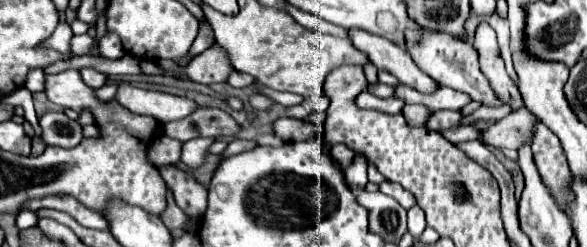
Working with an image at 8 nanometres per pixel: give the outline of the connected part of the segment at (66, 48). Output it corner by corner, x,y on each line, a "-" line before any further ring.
60,23
60,25
54,29
54,33
52,33
48,39
44,39
40,45
46,47
46,49
54,49
54,51
58,51
60,55
68,55
68,53
70,53
70,39
72,39
72,29
70,29
70,25

